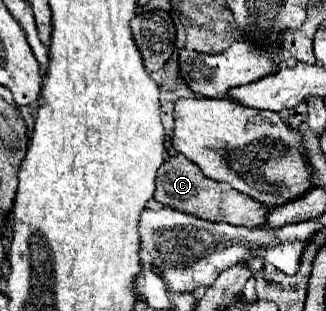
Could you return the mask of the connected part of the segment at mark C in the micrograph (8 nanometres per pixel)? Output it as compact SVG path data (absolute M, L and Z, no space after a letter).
M173 155L161 165L161 169L157 171L157 189L153 199L163 207L171 207L181 213L185 211L199 219L209 219L213 223L243 225L243 227L261 227L265 223L265 213L267 213L267 209L259 201L235 191L227 183L217 183L205 177L199 171L199 167L183 155Z

